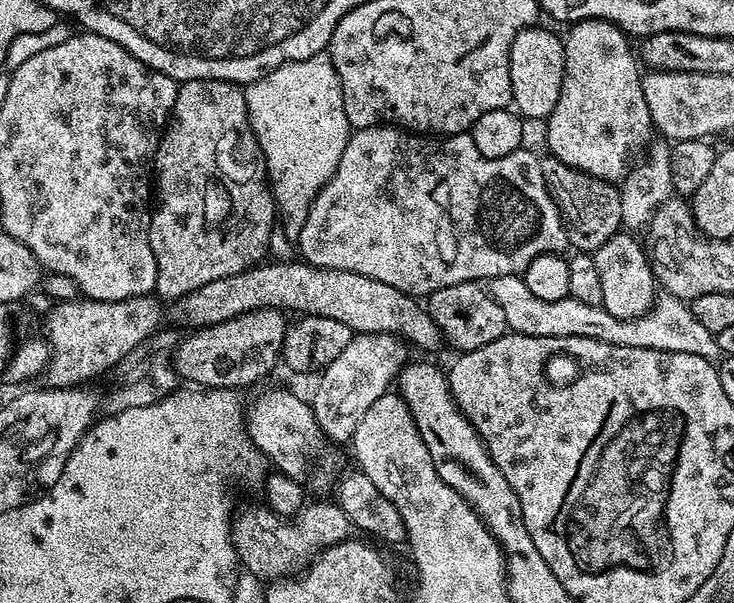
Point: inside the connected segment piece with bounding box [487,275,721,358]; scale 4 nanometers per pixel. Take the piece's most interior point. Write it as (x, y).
(669, 325)

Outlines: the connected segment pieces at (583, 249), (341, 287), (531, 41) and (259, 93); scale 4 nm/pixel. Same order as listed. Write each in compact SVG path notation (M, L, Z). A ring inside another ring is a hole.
M540 156L540 169L544 187L552 193L560 217L564 219L564 229L568 232L569 245L584 254L594 254L615 232L621 231L622 202L619 187L611 180L600 180L577 168L571 168L556 156Z
M261 262L254 268L247 268L244 272L234 274L230 278L218 278L218 282L206 282L198 290L180 297L171 305L172 316L189 324L189 329L206 328L210 324L221 324L243 312L253 312L263 308L278 308L285 314L303 314L305 316L321 316L334 318L343 325L352 328L353 333L395 333L399 334L409 345L417 344L420 348L432 352L439 344L442 337L434 318L428 313L427 307L417 297L408 295L407 292L398 290L394 286L386 286L386 282L378 282L378 278L358 274L350 270L334 270L333 268L319 268L307 262L300 264L268 264Z
M541 26L523 28L510 46L512 104L521 117L543 121L558 106L564 75L564 42ZM529 116L529 117L528 117Z
M327 51L301 60L291 60L252 81L244 88L244 97L248 107L248 124L254 130L256 141L264 155L268 183L272 189L272 197L276 200L279 227L284 227L286 239L299 241L302 226L306 226L306 214L310 214L310 206L322 186L326 186L334 170L338 170L338 162L342 162L342 150L346 150L350 135L338 70L334 70L334 62Z

